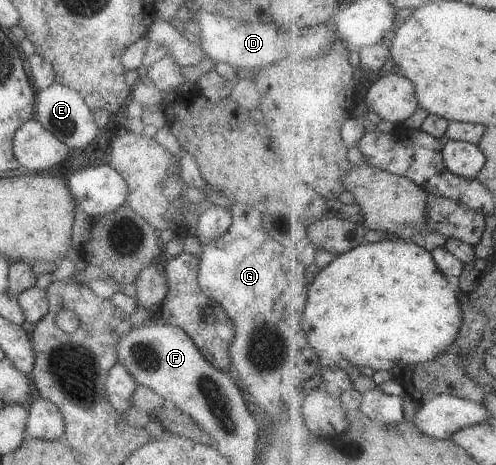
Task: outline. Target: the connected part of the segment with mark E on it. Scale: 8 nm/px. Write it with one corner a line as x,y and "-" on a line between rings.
52,82
48,87
38,91
35,98
34,119
68,149
74,149
74,147
80,149
96,137
98,129
94,124
92,113
93,111
86,105
81,95
60,83

